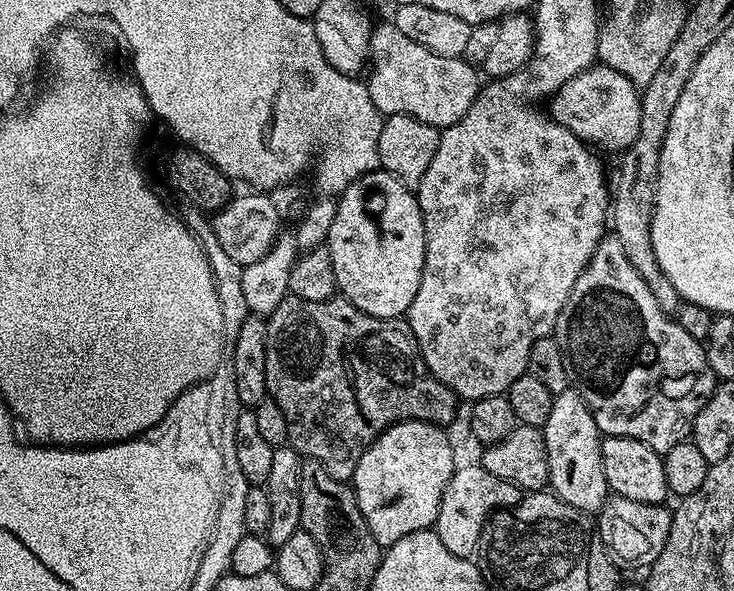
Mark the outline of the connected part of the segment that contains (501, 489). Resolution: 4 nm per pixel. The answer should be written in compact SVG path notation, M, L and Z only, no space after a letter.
M472 462L457 467L453 472L446 490L442 494L442 502L438 506L438 518L434 525L436 536L455 556L471 557L479 549L484 535L484 525L490 517L501 511L513 508L522 498L521 489L515 488L510 482L490 474L490 470Z

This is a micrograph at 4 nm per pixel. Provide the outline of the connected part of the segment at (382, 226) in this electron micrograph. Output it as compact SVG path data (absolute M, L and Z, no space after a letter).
M383 170L359 176L336 200L334 226L330 226L326 247L334 262L336 287L343 299L358 306L358 310L383 320L403 317L410 302L414 302L414 294L418 294L426 250L422 210L415 191Z

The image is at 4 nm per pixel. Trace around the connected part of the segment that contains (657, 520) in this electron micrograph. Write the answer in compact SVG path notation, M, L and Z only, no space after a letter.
M609 495L608 501L598 513L600 519L598 538L604 543L604 549L613 561L621 565L629 564L630 567L641 568L641 570L651 568L658 554L662 554L662 546L666 546L666 538L670 534L672 512L666 509L664 504L634 502L634 498Z

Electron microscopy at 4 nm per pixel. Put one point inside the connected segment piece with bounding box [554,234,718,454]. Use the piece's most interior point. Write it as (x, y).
(640, 374)

